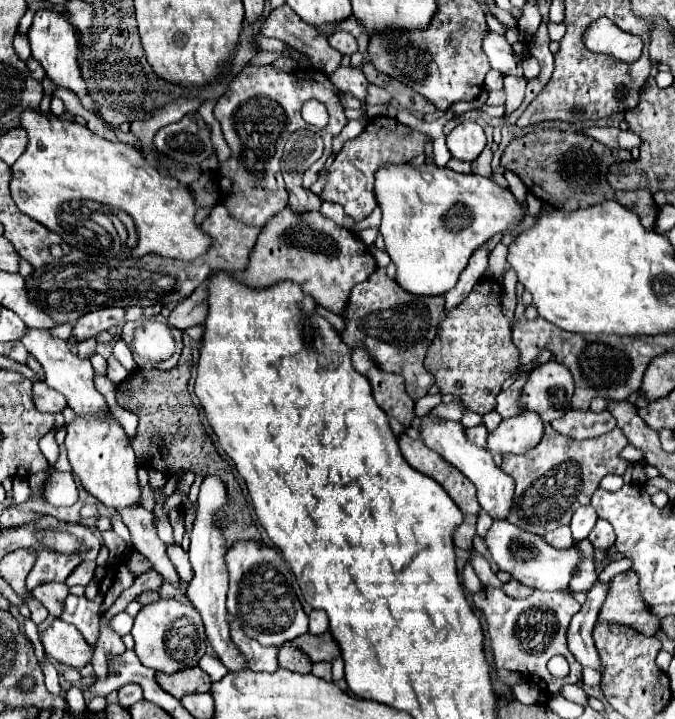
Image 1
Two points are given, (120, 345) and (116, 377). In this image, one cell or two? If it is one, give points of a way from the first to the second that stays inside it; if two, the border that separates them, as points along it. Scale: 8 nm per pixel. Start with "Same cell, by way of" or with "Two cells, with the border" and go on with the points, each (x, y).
Two cells, with the border (113, 355), (127, 369)

